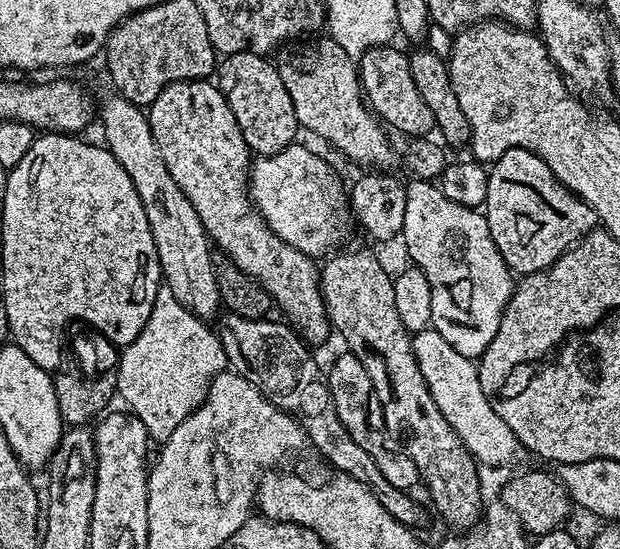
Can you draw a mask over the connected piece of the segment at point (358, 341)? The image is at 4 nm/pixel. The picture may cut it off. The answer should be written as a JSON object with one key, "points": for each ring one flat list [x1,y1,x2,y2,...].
{"points":[[346,249,328,256,321,265,327,318,347,340,346,348,365,363,377,399,383,404,385,427,392,437,401,439,402,452,417,463,422,488,427,488,433,509,435,504,444,523,455,528,452,530,471,529,485,508,483,485,479,482,480,466,461,443,457,431,449,427,449,419,433,403,433,395,429,395,425,375,421,375,421,367,417,367,411,350,412,334,397,315,392,274,387,274,386,267,369,250]]}

